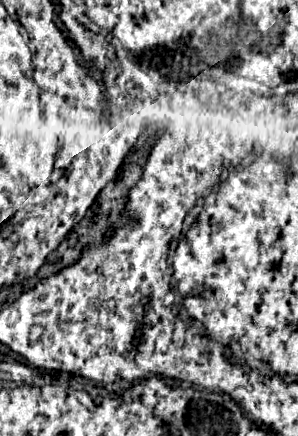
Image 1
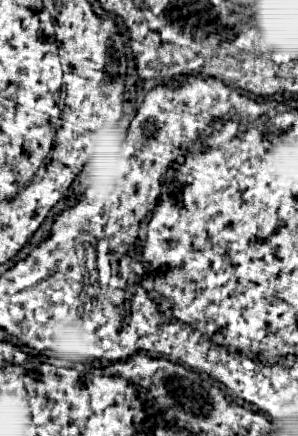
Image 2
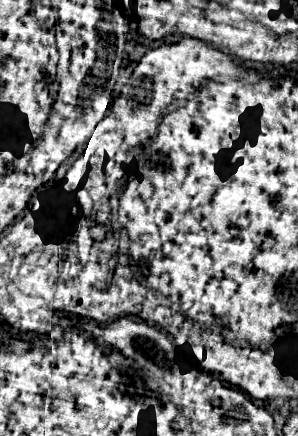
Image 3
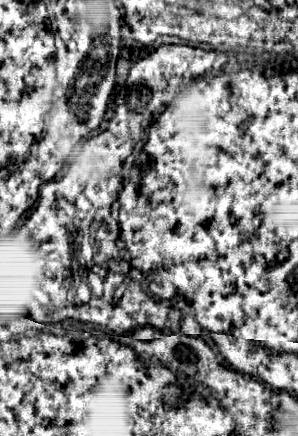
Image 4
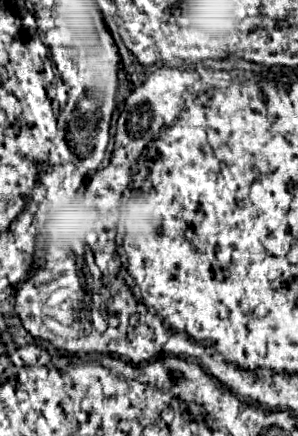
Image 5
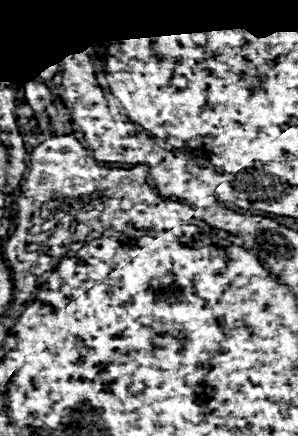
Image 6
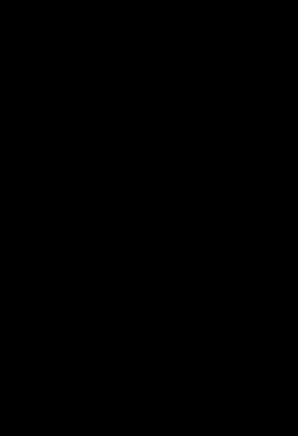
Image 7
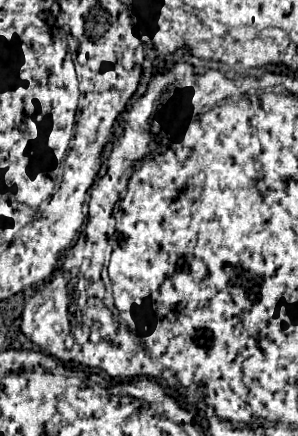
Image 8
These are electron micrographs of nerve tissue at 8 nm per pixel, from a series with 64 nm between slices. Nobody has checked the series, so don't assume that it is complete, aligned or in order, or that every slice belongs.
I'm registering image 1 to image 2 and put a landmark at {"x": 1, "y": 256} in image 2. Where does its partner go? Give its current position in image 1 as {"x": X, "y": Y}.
{"x": 21, "y": 274}

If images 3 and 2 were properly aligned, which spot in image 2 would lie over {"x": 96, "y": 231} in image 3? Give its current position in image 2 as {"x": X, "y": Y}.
{"x": 113, "y": 269}

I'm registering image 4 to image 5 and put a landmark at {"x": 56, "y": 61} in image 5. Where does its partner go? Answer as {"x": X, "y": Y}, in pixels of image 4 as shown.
{"x": 62, "y": 26}

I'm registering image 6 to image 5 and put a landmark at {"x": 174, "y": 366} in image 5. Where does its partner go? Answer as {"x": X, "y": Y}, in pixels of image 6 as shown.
{"x": 2, "y": 290}

